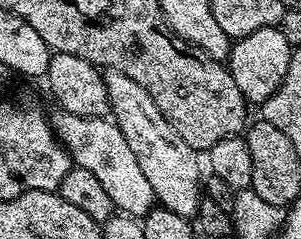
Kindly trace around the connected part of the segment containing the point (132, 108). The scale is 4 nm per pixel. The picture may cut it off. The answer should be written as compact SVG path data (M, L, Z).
M118 69L104 70L103 80L109 93L110 118L121 129L129 149L137 157L137 165L148 178L156 202L178 216L194 218L203 198L203 167L198 152L187 145L165 117L161 117L161 109L157 109L153 97L149 97L149 93L145 93L137 81L125 77L125 73Z

